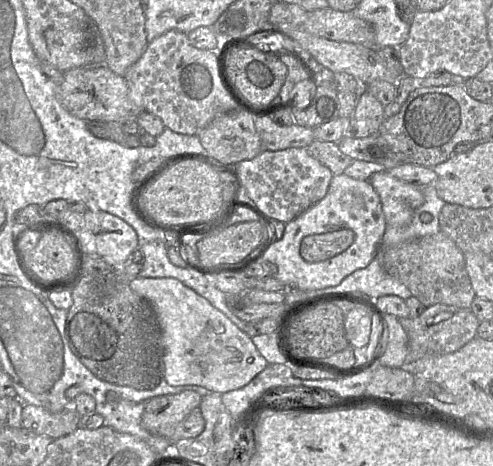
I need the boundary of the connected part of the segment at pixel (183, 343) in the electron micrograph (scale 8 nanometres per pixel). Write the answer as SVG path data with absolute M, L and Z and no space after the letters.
M135 278L130 287L151 302L157 315L164 348L164 376L171 386L198 385L224 394L246 386L269 365L251 337L181 281Z

